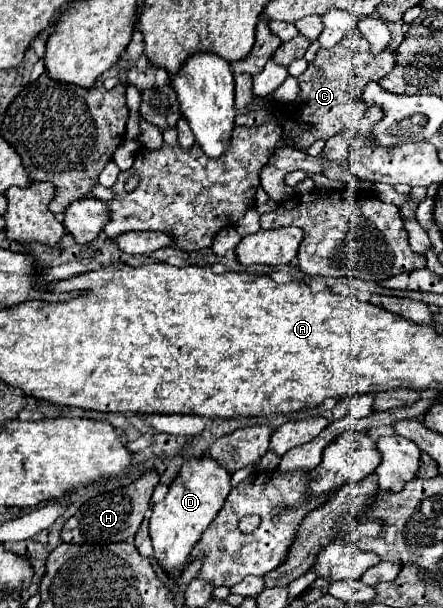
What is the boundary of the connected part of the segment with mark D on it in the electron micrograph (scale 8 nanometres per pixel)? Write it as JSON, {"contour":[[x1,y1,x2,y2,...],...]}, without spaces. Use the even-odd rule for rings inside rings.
{"contour":[[192,457,182,465,178,477,170,483,166,497,152,507,150,537,154,545,154,557,166,571,180,575,188,565,190,551,200,541,212,519,218,515,232,489,230,479,232,475,212,457]]}

